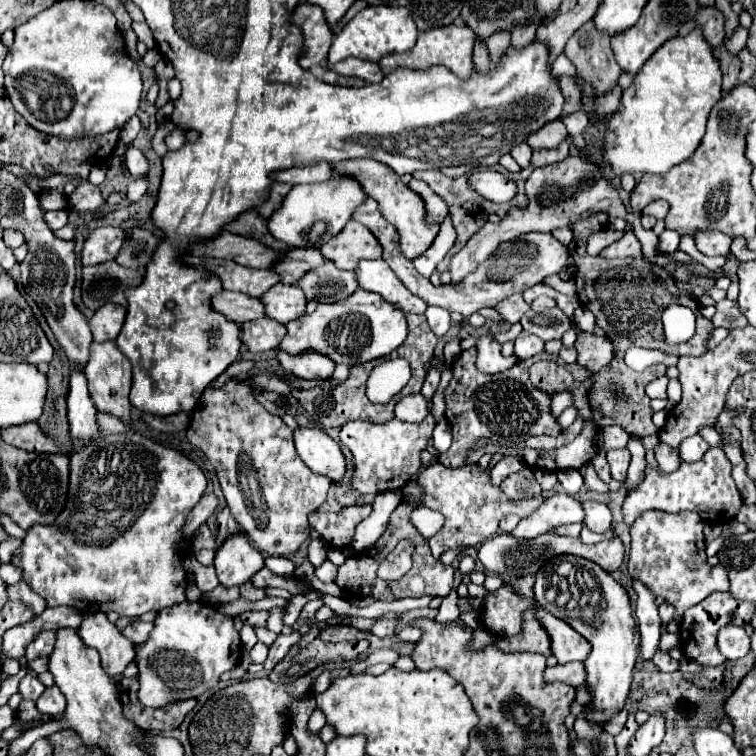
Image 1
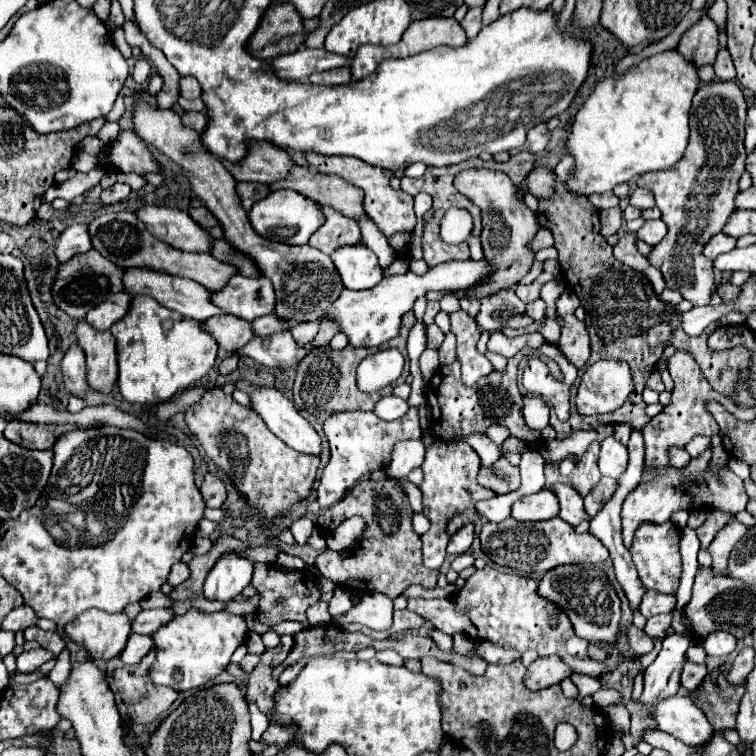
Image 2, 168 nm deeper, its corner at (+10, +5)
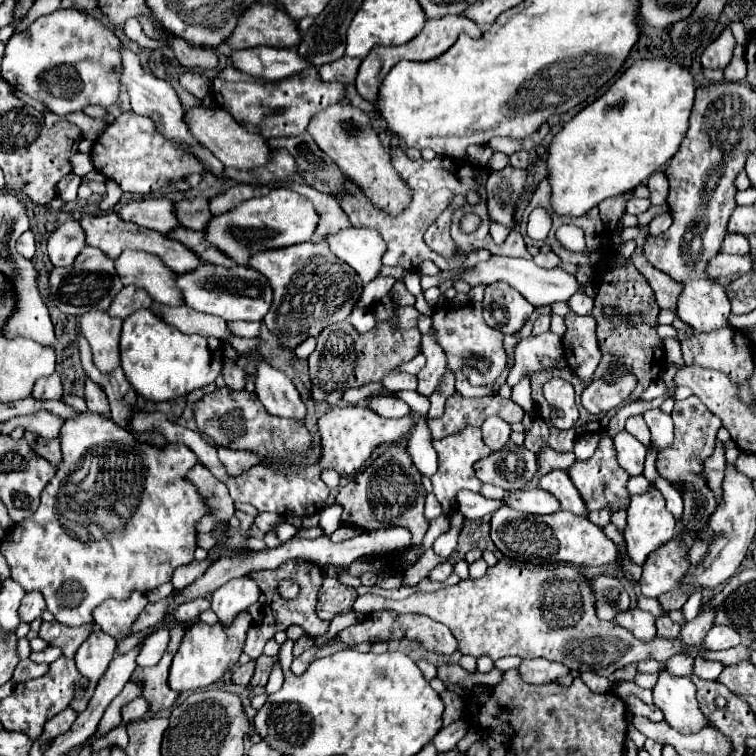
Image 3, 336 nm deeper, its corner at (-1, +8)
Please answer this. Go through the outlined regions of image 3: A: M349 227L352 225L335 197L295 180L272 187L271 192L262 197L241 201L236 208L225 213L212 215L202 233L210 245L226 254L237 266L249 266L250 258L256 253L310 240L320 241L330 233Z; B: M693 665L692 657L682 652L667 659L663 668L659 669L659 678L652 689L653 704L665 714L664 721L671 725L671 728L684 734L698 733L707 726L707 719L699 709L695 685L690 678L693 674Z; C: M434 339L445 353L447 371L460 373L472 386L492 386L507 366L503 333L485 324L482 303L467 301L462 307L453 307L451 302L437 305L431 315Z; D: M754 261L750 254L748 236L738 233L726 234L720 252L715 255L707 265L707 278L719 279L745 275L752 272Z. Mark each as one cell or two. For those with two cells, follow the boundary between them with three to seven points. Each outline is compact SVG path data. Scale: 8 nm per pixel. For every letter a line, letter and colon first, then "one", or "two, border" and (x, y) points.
A: two, border (282, 185), (304, 196), (317, 213), (318, 218), (311, 236), (312, 239)
B: two, border (663, 668), (672, 674), (689, 676)
C: one
D: two, border (719, 252), (741, 255), (749, 254)

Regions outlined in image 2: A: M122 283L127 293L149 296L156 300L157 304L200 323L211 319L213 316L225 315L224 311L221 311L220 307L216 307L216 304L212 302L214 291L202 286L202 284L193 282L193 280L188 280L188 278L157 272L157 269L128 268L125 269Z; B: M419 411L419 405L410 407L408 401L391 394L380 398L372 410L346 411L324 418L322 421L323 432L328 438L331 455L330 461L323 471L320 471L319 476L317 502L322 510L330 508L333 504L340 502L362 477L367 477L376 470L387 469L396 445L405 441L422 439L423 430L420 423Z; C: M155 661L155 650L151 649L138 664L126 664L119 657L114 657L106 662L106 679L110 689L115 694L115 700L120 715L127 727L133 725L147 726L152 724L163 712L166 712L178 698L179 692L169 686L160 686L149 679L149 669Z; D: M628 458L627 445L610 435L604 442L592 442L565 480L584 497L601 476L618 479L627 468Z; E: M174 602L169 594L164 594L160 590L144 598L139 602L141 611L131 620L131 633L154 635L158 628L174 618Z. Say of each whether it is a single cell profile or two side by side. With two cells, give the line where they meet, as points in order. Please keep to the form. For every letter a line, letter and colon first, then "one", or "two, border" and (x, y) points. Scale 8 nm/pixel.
A: one
B: two, border (411, 407), (406, 413), (393, 420), (382, 419), (372, 409)
C: one
D: two, border (601, 443), (598, 450), (598, 468), (601, 475)
E: two, border (171, 608), (148, 608), (141, 611)

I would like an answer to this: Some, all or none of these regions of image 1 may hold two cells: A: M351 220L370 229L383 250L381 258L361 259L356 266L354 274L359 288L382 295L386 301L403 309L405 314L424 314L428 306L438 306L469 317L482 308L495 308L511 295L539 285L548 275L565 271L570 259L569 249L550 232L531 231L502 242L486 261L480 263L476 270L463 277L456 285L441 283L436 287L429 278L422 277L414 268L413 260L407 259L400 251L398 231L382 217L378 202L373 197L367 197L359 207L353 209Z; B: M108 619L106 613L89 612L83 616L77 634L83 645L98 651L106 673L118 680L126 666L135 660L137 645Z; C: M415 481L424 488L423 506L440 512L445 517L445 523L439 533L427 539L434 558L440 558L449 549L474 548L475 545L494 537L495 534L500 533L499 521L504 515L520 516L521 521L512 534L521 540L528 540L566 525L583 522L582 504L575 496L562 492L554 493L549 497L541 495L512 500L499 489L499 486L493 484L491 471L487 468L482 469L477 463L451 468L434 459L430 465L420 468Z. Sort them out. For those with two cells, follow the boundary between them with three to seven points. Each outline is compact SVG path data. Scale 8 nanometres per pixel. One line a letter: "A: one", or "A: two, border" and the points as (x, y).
A: two, border (380, 258), (385, 261), (395, 276), (411, 292), (429, 305)
B: one
C: two, border (545, 496), (543, 501), (532, 512), (521, 518)

